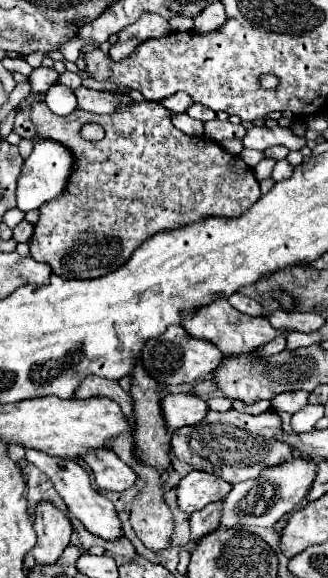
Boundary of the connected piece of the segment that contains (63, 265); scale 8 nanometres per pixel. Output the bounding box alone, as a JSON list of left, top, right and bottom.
[29,101,261,279]

